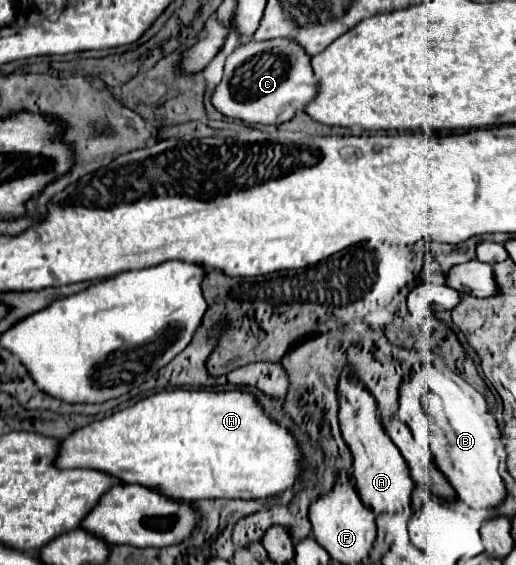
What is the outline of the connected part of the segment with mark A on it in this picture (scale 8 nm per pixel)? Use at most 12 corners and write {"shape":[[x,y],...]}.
{"shape":[[346,372],[338,424],[374,512],[410,506],[414,482],[376,420],[372,394]]}

